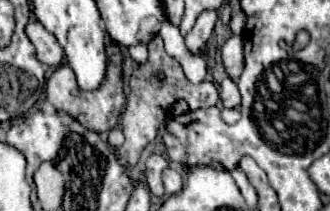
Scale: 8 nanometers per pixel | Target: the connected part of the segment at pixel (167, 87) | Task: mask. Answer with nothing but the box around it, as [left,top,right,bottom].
[118,35,188,165]

